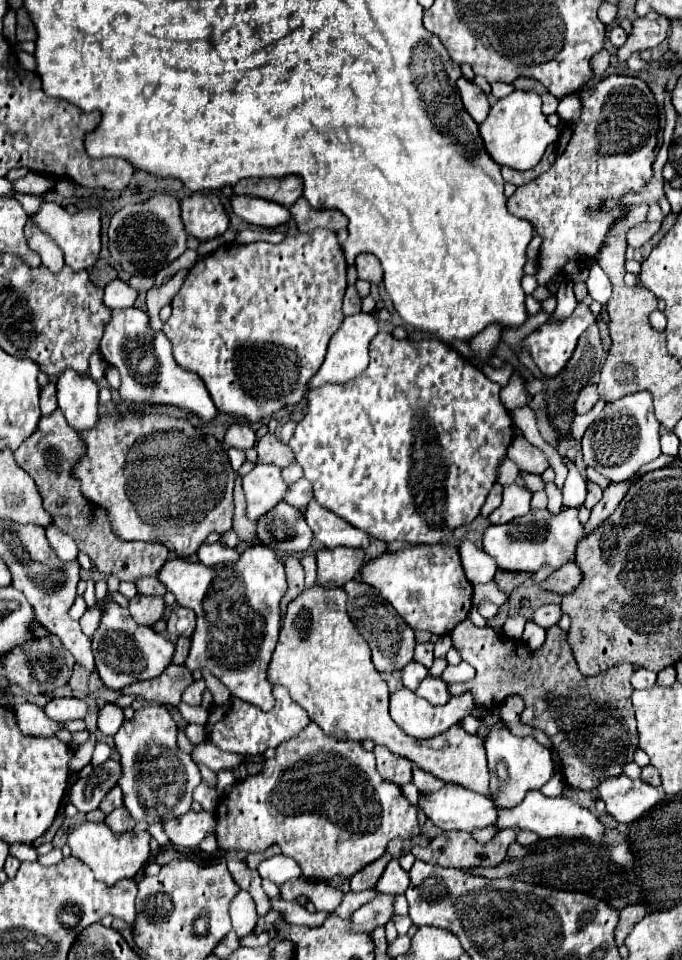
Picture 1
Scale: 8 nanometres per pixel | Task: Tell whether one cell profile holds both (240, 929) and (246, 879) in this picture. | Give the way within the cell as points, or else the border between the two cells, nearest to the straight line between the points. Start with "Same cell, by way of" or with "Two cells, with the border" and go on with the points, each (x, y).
Two cells, with the border (240, 890), (247, 890), (252, 897)

